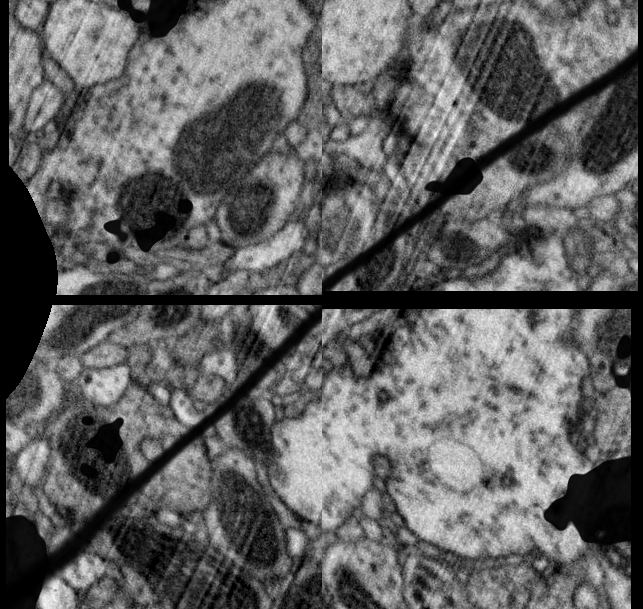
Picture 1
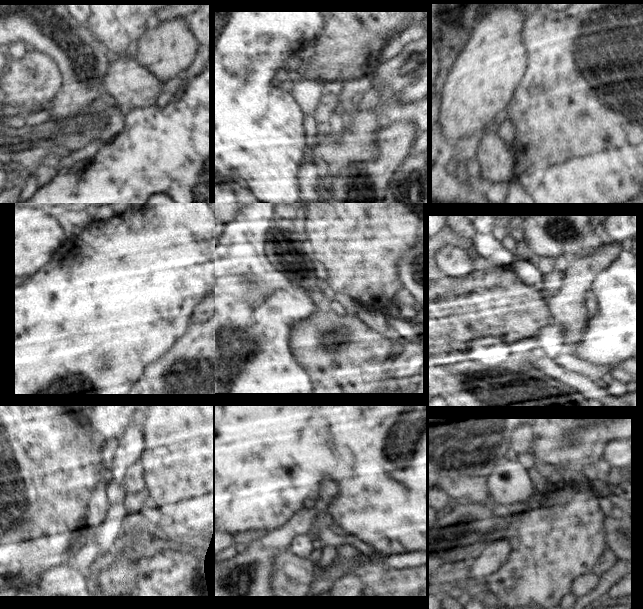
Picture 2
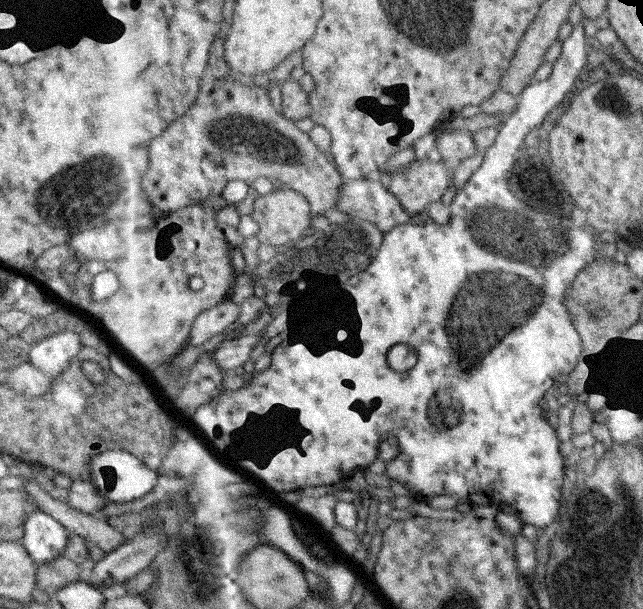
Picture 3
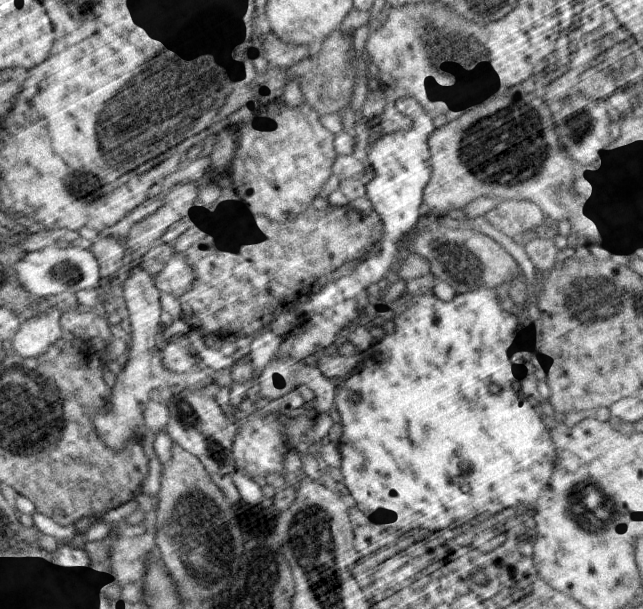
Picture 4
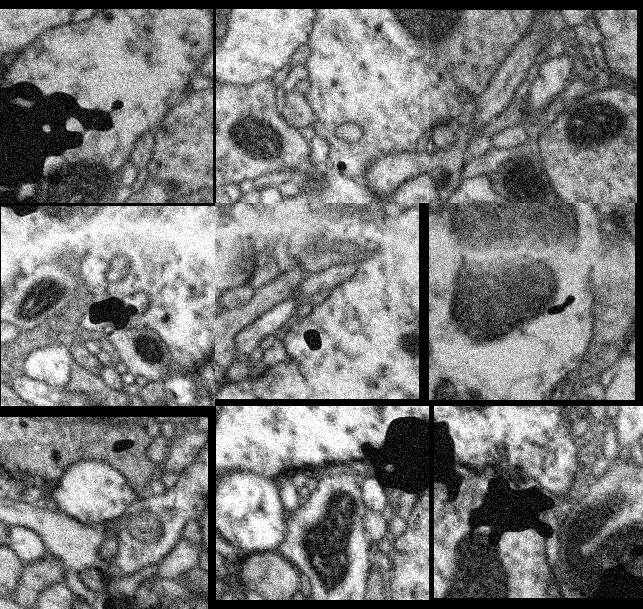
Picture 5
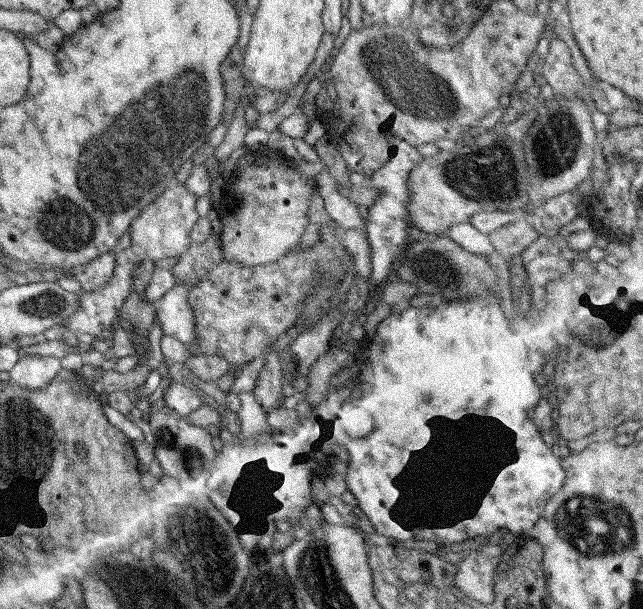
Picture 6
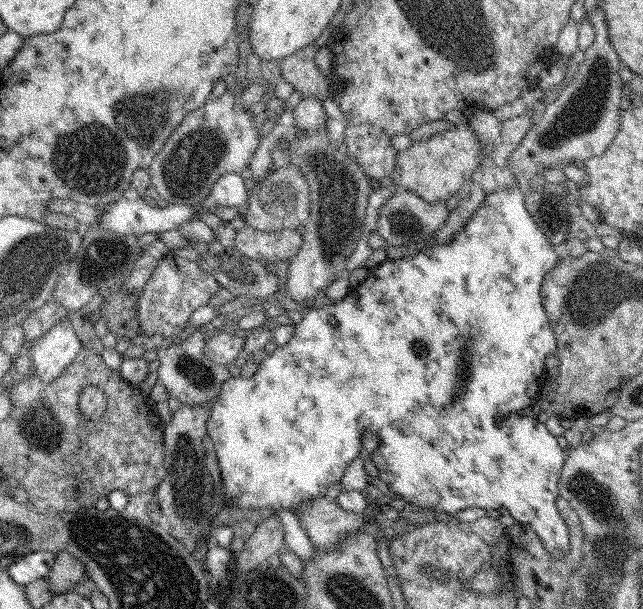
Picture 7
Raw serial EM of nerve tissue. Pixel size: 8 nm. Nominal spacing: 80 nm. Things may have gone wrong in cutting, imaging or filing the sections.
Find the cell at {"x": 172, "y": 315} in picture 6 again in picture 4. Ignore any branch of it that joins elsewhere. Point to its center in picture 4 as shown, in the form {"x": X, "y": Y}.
{"x": 175, "y": 278}

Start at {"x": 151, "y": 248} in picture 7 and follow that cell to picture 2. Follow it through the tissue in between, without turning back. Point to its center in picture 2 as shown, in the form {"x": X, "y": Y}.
{"x": 488, "y": 562}

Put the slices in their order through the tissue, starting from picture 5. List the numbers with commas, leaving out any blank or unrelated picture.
5, 3, 2, 7, 1, 6, 4

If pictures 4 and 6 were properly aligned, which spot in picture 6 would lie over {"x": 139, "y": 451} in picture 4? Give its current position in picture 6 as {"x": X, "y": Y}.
{"x": 126, "y": 485}

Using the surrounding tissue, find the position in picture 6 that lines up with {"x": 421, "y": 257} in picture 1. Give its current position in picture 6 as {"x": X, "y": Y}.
{"x": 378, "y": 276}

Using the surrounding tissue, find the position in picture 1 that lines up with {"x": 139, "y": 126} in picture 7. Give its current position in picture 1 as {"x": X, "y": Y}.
{"x": 206, "y": 165}

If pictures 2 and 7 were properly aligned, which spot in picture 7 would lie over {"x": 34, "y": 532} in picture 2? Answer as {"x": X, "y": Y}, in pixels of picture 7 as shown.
{"x": 494, "y": 64}

